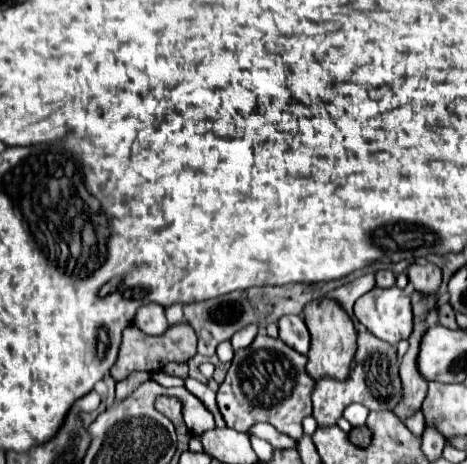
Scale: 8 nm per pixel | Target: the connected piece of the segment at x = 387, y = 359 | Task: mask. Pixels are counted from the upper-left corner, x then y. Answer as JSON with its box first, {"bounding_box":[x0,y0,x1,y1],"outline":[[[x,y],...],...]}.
{"bounding_box":[312,328,402,426],"outline":[[[362,328],[358,334],[358,350],[352,360],[348,378],[342,382],[334,378],[316,380],[316,386],[312,390],[312,404],[314,404],[312,416],[316,418],[318,426],[332,426],[342,416],[344,408],[352,402],[364,404],[368,410],[394,410],[400,398],[402,398],[402,382],[398,376],[396,346],[378,340],[368,330]]]}

